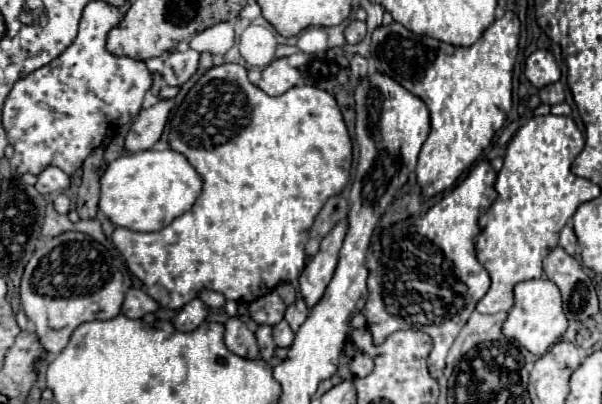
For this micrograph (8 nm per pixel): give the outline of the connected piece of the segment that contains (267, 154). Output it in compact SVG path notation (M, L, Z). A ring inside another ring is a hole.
M227 63L227 65L217 65L213 69L209 69L195 85L193 89L187 93L187 97L183 99L183 103L175 109L171 123L169 123L169 145L171 149L183 153L189 163L197 169L197 173L203 177L203 193L201 197L195 201L195 205L183 213L181 217L177 217L173 223L169 223L167 227L163 227L161 231L151 231L151 233L141 233L141 231L131 231L125 227L117 227L113 233L113 243L119 249L119 253L125 257L125 263L129 267L129 271L143 281L143 285L147 287L147 293L161 305L167 309L181 309L185 303L189 303L191 299L199 297L201 289L209 289L209 291L217 291L223 293L225 299L233 299L239 303L251 303L267 293L271 293L279 283L291 283L299 277L299 273L305 267L305 243L309 239L309 229L317 217L317 213L321 211L321 207L325 205L325 201L333 195L339 195L343 191L343 187L349 183L349 173L351 173L351 139L343 121L343 115L339 111L339 105L335 101L333 95L329 95L327 91L319 89L319 87L311 87L311 85L297 85L291 87L287 93L279 95L279 97L271 97L265 95L259 87L251 85L247 79L247 69L235 63Z

